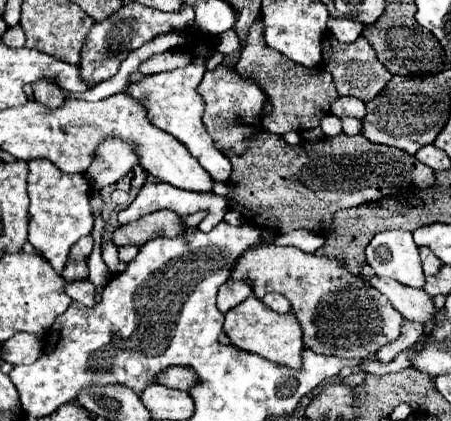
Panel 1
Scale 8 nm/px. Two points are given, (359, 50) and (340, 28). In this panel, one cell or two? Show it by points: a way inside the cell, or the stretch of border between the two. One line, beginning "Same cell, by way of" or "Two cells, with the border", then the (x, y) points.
Two cells, with the border (327, 33), (336, 37), (343, 44), (353, 43), (362, 35)

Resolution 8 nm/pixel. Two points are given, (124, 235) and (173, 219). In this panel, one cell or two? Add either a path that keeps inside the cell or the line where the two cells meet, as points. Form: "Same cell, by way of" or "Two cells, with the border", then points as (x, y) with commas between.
Same cell, by way of (150, 227)

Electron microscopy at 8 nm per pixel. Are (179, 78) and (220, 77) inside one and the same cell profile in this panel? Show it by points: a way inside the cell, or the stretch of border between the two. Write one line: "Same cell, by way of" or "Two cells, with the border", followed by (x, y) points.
Two cells, with the border (207, 70), (202, 82), (198, 85), (197, 92), (206, 102), (202, 121), (208, 132)

